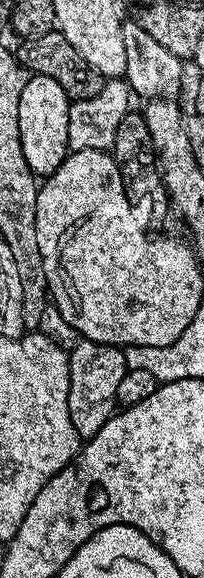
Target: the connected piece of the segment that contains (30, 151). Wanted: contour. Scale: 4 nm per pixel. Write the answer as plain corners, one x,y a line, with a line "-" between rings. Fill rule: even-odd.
31,75
25,89
21,89
21,101
17,101
17,125
21,137
21,149
25,153
25,161
29,169
37,177
50,177
63,164
69,153
67,142
69,141
69,109
72,102
72,99
65,93
65,89
61,89
61,85
53,81
53,77

